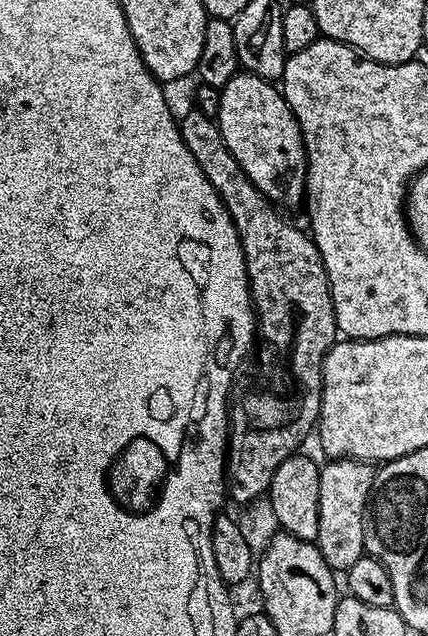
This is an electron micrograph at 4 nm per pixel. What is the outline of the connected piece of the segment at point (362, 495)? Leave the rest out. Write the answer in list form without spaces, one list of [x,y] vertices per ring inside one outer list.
[[[330,459],[320,467],[320,533],[316,545],[335,573],[344,573],[366,550],[366,512],[375,468],[359,459]]]

